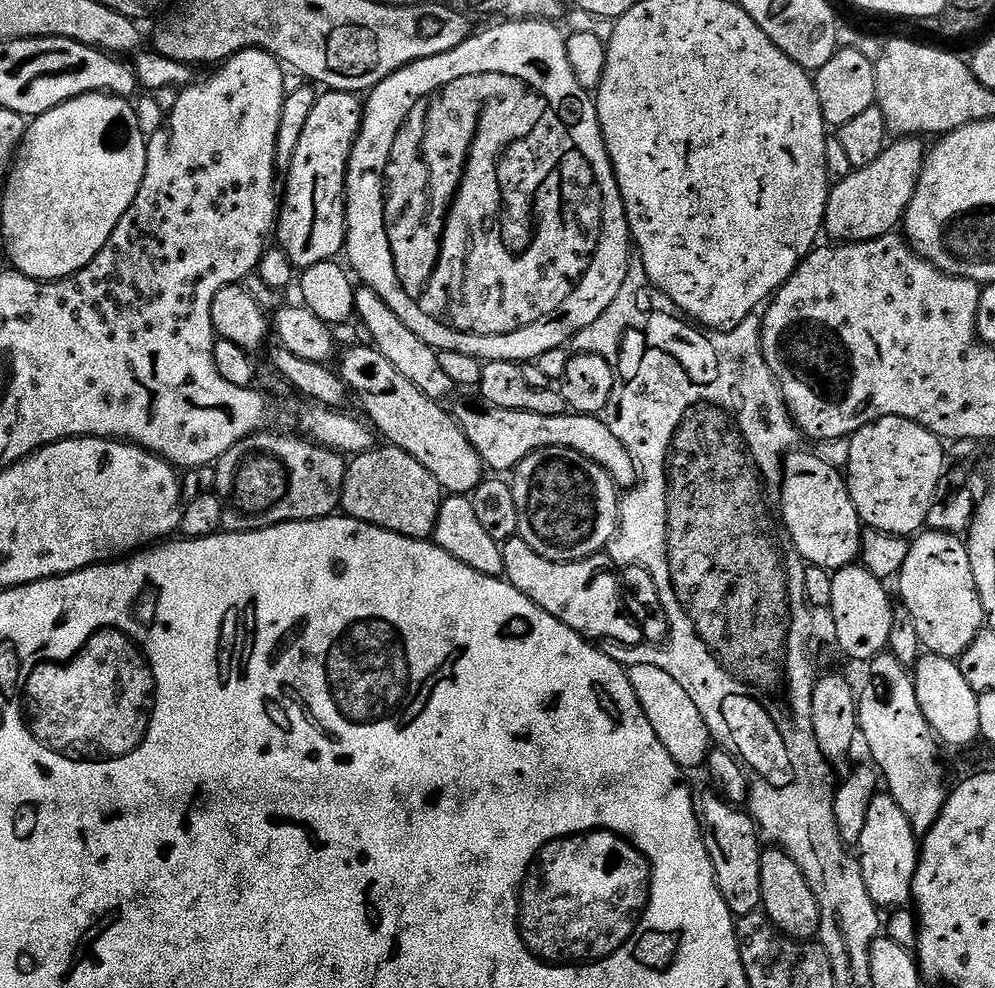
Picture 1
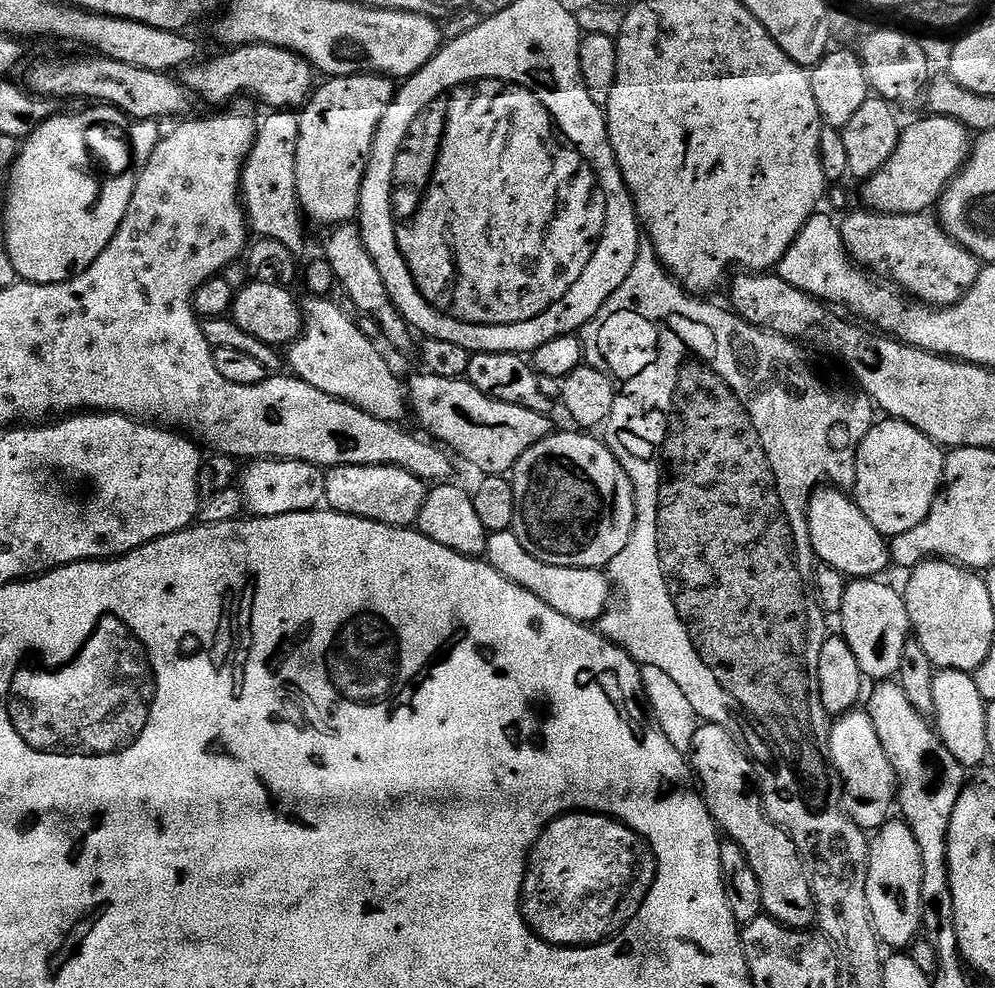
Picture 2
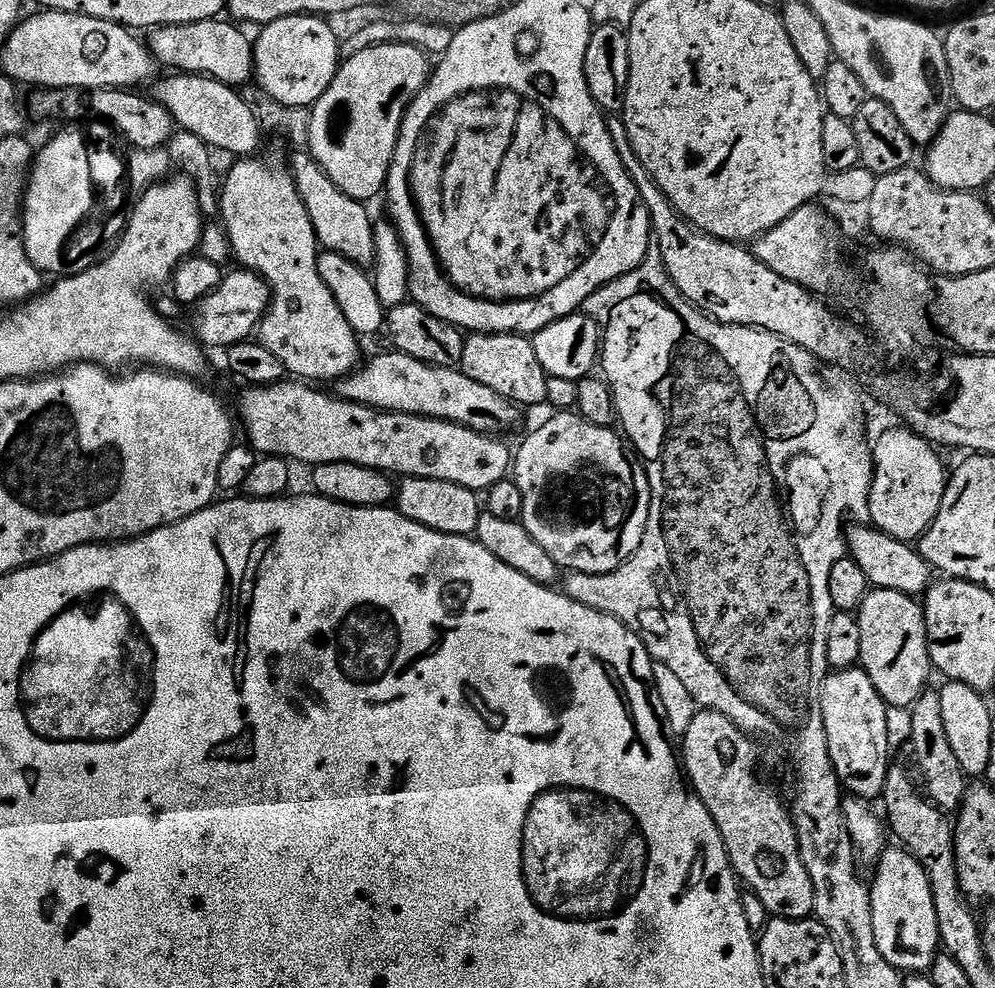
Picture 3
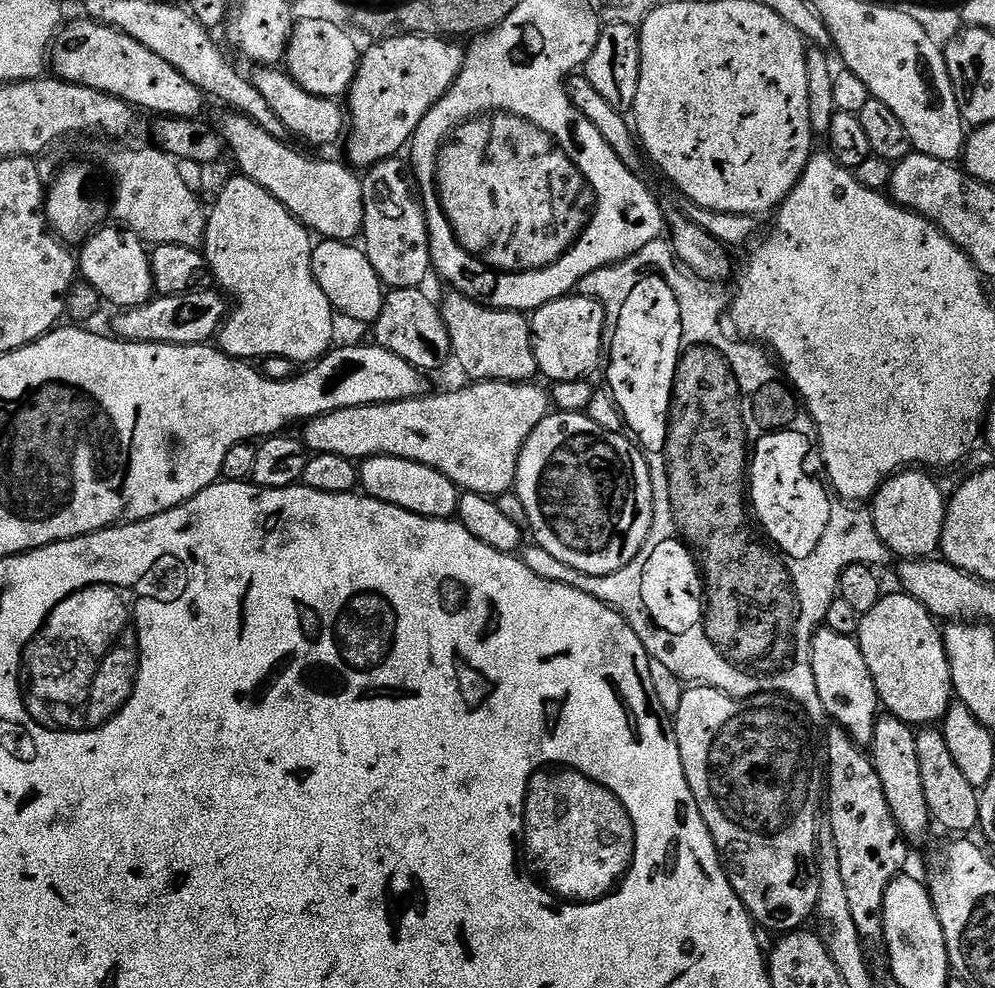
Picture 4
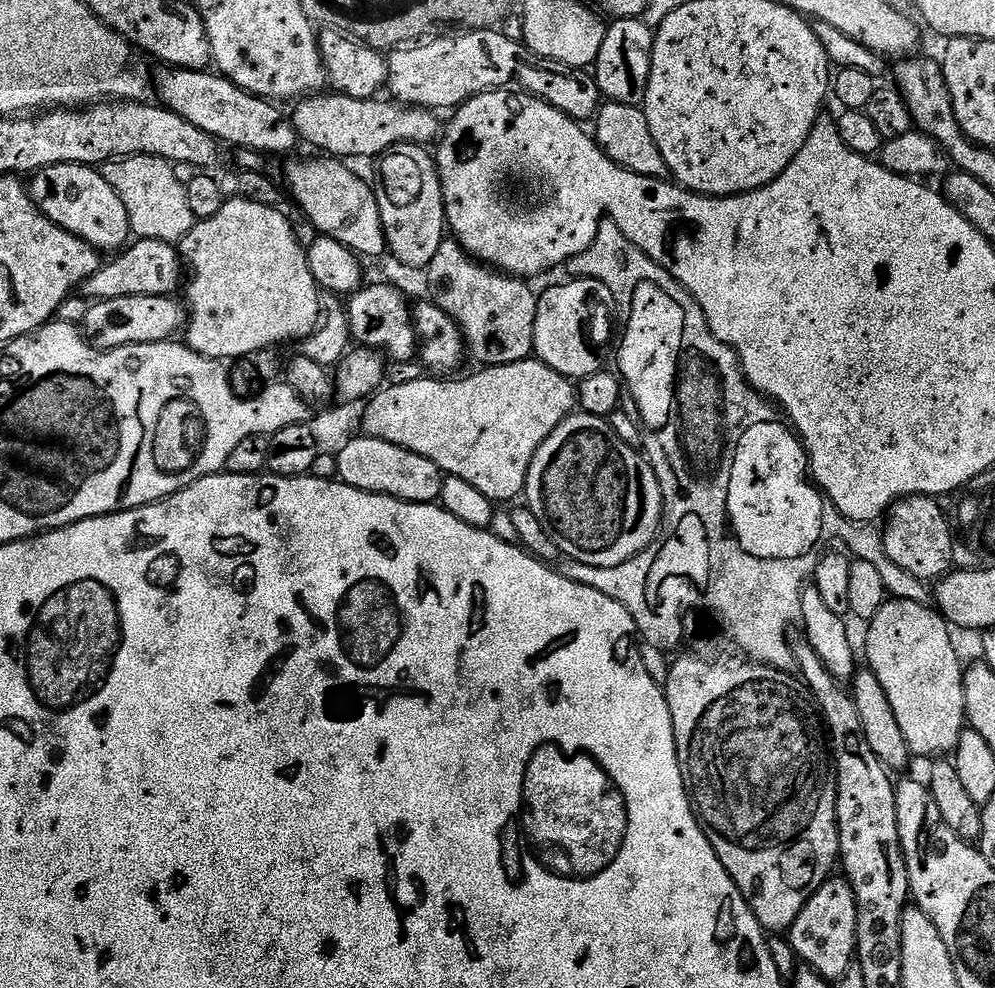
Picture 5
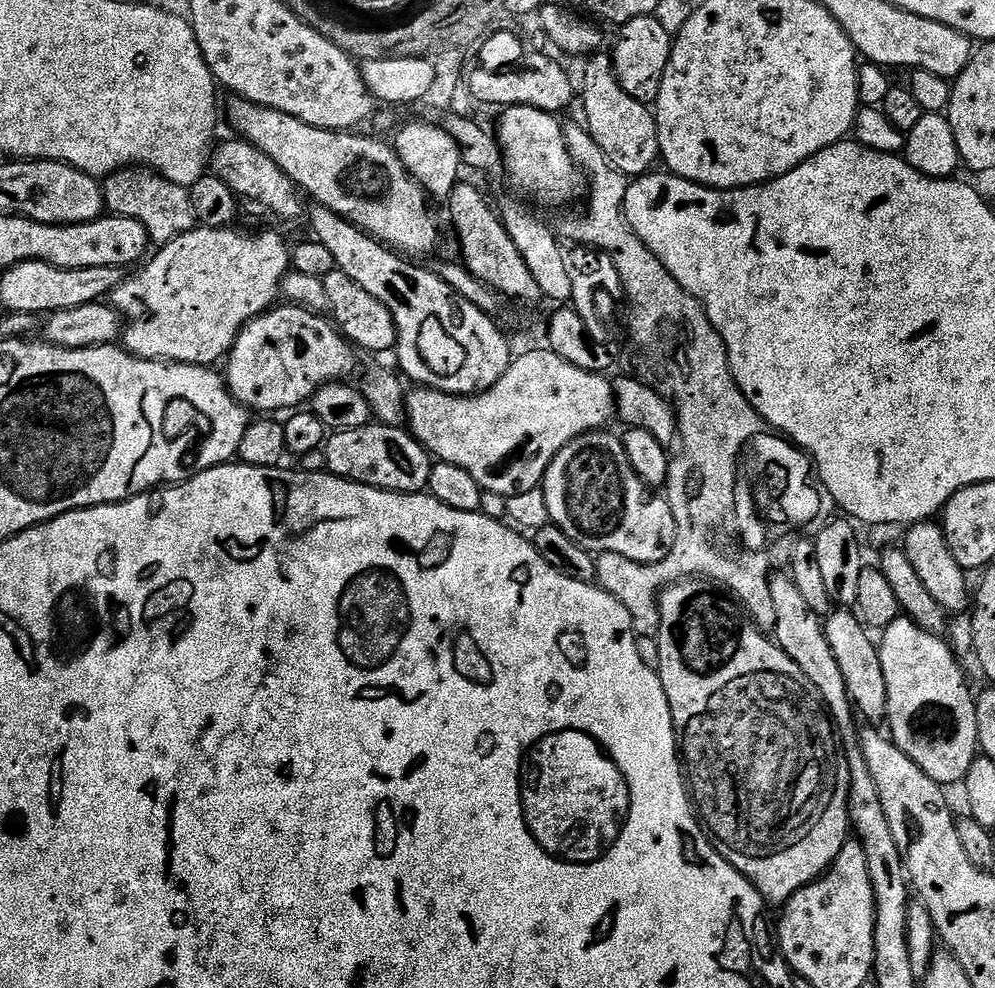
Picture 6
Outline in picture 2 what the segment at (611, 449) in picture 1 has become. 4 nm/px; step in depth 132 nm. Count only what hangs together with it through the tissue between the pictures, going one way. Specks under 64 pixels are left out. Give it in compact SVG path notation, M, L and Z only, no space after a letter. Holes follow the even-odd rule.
M423 374L406 384L411 415L425 428L433 441L447 446L457 457L469 460L480 474L504 476L515 468L518 458L542 438L551 436L554 425L543 412L526 410L498 402L478 390L466 378L451 380L441 376ZM449 444L449 445L448 445ZM452 448L453 449L452 449ZM456 452L457 453L456 453Z

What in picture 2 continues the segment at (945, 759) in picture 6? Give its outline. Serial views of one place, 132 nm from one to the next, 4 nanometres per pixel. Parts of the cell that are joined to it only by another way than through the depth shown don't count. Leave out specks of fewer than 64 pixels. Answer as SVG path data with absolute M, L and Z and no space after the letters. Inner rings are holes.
M856 578L846 590L838 620L844 629L842 635L858 660L863 675L872 682L888 682L899 673L903 650L910 639L908 611L904 597L888 584L879 584L876 578Z

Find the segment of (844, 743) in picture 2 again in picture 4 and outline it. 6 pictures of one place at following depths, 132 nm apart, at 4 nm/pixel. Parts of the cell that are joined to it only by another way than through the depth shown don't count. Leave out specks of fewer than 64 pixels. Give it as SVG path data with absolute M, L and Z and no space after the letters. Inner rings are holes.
M827 626L817 628L812 639L812 665L816 693L818 698L822 698L825 713L831 719L833 716L836 719L833 721L845 728L856 744L871 745L882 705L880 695L876 693L874 678L866 666L866 658L862 658L859 639L855 635L840 633Z

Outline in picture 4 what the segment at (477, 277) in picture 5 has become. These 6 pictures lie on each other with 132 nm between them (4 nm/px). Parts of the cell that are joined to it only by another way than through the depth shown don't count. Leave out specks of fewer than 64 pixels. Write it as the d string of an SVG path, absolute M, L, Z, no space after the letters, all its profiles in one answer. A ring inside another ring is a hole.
M449 291L447 295L444 301L439 301L438 307L450 334L454 364L469 376L469 381L501 380L522 384L537 375L536 355L532 349L532 325L525 313L490 308L461 292Z

